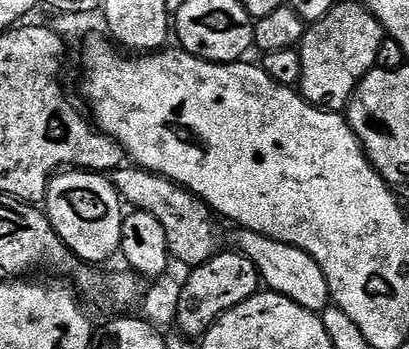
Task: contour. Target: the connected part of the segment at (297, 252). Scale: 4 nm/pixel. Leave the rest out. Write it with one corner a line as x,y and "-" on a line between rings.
236,228
234,248
243,253
257,267
262,284
272,293
281,293
293,303
305,307
305,311
322,314
332,304
329,283
321,267
305,251
277,239
255,233
251,229

